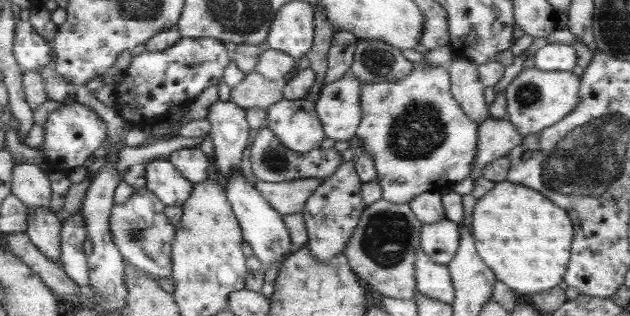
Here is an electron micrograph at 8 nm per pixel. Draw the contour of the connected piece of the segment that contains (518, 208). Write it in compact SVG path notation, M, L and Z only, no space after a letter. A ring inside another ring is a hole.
M508 181L496 186L476 203L473 231L480 259L491 269L498 281L520 294L539 294L562 283L570 262L574 226L568 213L543 197L538 191Z

